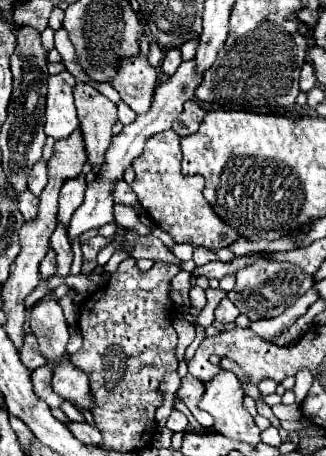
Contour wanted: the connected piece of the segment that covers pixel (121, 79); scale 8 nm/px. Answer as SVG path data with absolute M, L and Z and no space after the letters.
M144 54L128 56L118 62L118 74L112 78L112 86L136 114L150 110L152 94L156 88L156 70L150 66Z

